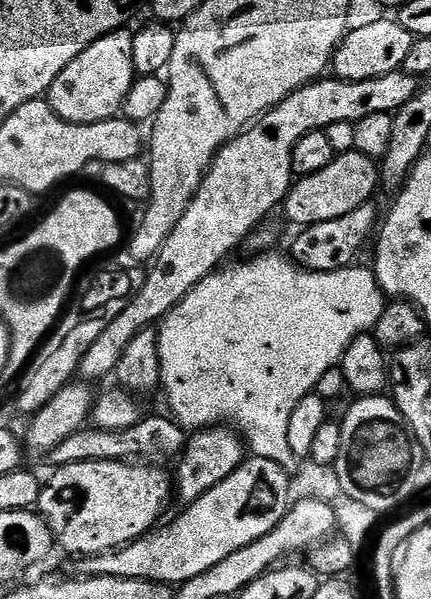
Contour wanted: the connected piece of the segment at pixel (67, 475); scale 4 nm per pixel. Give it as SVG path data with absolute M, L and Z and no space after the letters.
M96 461L63 465L54 468L53 478L44 482L36 508L49 524L54 542L60 548L62 545L67 552L74 553L77 559L97 557L100 553L111 553L115 549L131 544L132 541L138 541L162 520L161 512L164 511L169 497L171 501L174 496L175 481L170 474L168 477L163 470L157 468L161 467L154 467L149 463L133 464L127 461Z

